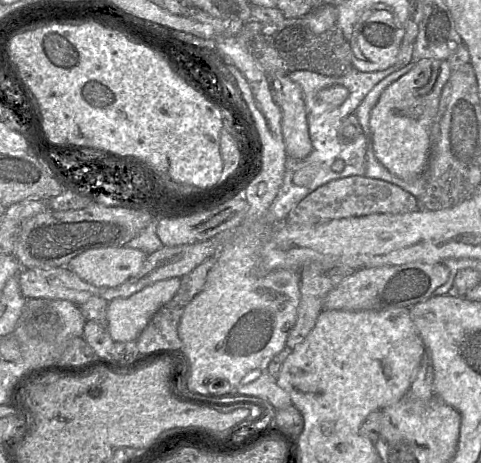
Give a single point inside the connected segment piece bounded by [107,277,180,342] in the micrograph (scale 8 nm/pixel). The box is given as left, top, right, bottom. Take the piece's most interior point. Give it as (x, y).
(127, 317)

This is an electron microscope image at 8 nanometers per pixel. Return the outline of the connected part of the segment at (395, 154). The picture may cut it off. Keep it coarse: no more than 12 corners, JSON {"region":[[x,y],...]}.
{"region":[[424,58],[370,114],[377,160],[410,181],[428,165],[448,60]]}

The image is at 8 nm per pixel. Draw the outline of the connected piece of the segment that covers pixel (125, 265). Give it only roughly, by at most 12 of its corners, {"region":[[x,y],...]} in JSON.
{"region":[[118,246],[88,249],[67,268],[97,287],[137,275],[148,255]]}

